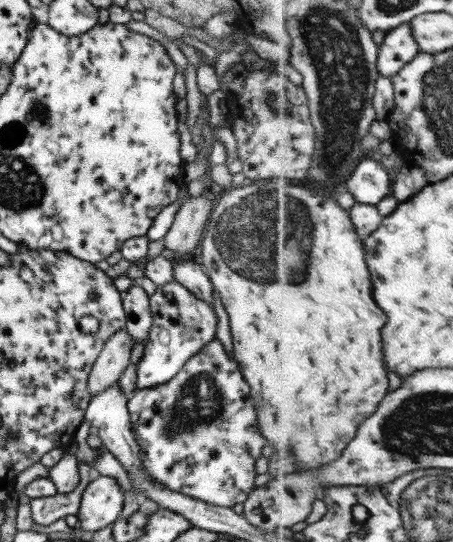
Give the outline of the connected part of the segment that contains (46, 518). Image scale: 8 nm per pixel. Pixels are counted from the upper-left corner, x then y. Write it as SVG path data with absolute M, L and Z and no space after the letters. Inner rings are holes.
M84 460L77 463L79 482L71 492L43 496L41 498L30 498L29 508L31 509L31 519L33 519L33 522L43 526L49 526L55 520L64 518L67 515L77 515L80 496L89 483L89 468L90 465L84 462Z

